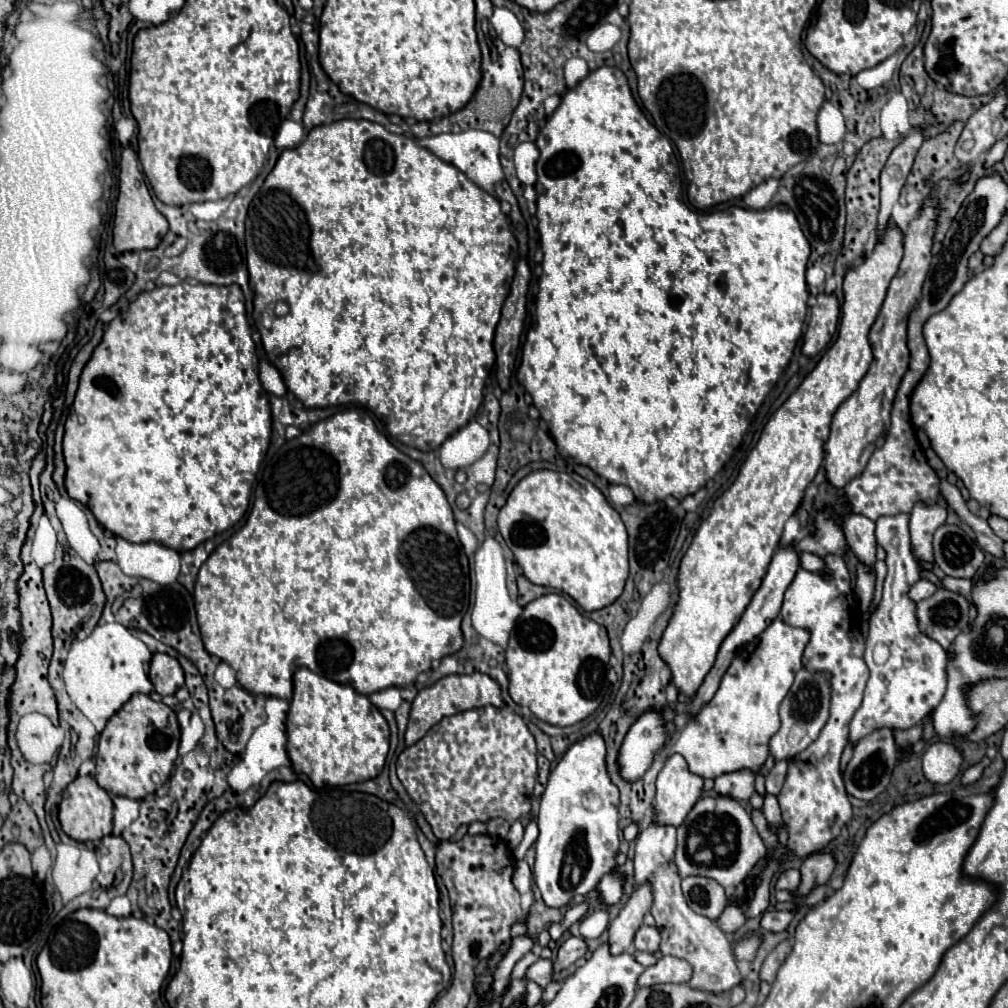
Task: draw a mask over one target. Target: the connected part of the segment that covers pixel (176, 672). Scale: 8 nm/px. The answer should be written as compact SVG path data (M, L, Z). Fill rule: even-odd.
M159 652L151 660L149 680L153 680L155 692L159 692L161 696L175 694L185 684L181 664L175 658L167 654L159 654Z

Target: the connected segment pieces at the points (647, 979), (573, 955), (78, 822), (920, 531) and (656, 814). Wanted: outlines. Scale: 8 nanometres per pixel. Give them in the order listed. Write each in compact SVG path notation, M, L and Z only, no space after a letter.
M663 956L657 960L655 966L645 968L641 974L639 986L653 986L653 984L663 984L663 982L689 982L693 976L693 968L687 960L675 958L675 956Z
M571 936L571 938L567 938L567 940L561 944L553 968L555 968L555 970L563 970L563 968L571 966L577 958L583 958L585 952L587 952L585 940L583 940L581 936Z
M91 776L75 778L63 792L63 800L59 804L59 822L67 836L79 842L101 840L113 830L113 802L111 796L99 788L99 784Z
M917 502L911 510L911 520L909 520L909 530L911 530L911 546L913 554L919 560L929 560L933 562L933 548L931 548L931 538L933 532L945 524L947 520L947 508L941 504L925 504Z
M673 754L657 776L657 796L653 802L651 824L681 826L695 802L701 798L703 778L687 770L683 756Z

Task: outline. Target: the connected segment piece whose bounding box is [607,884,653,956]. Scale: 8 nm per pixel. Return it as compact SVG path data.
M643 884L641 888L633 890L629 902L619 912L619 916L609 924L609 952L613 956L619 956L627 952L627 948L633 942L633 936L637 928L643 924L643 916L649 912L653 902L653 894L649 884Z

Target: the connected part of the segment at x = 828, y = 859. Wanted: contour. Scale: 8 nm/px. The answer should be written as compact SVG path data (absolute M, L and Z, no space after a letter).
M815 852L805 858L801 866L801 886L797 888L797 898L805 896L813 886L825 884L835 870L835 856L831 852Z

